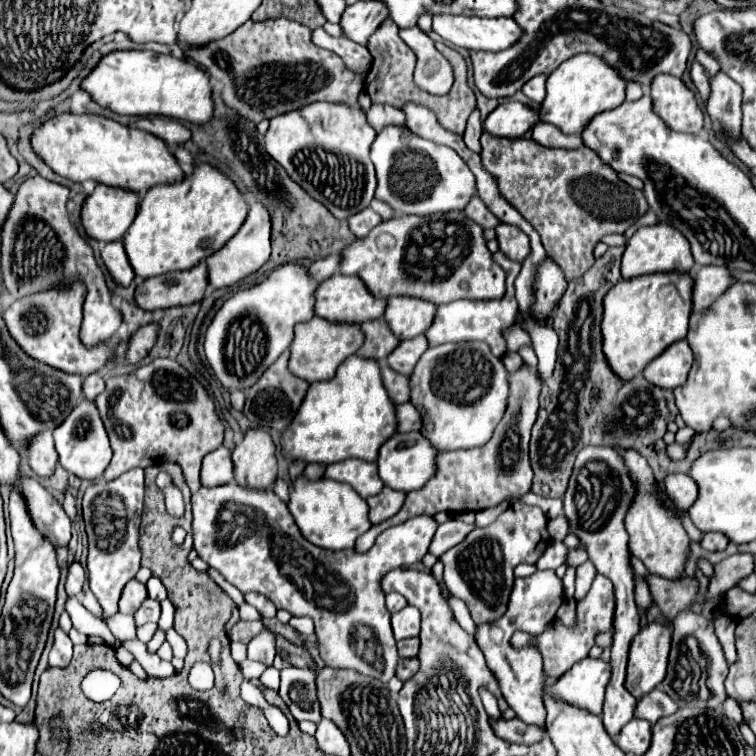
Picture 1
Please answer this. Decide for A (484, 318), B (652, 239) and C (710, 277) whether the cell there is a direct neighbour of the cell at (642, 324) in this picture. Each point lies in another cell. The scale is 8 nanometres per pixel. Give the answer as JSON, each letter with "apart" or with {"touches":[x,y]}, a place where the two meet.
{"A":"apart","B":{"touches":[657,272]},"C":{"touches":[691,293]}}

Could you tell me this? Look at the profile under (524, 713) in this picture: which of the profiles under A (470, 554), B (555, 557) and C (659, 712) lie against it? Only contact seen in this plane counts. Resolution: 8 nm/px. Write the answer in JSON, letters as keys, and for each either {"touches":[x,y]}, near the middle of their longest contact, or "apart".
{"A":{"touches":[505,608]},"B":{"touches":[546,569]},"C":"apart"}

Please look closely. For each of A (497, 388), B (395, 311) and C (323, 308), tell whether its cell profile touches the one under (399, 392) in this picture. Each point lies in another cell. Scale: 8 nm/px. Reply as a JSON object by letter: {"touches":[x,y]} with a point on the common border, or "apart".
{"A":{"touches":[410,387]},"B":"apart","C":"apart"}

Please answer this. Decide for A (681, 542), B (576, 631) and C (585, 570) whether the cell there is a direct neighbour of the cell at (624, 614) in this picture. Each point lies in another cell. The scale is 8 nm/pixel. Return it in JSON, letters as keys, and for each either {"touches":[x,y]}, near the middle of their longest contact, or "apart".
{"A":{"touches":[632,499]},"B":{"touches":[614,596]},"C":{"touches":[593,565]}}

